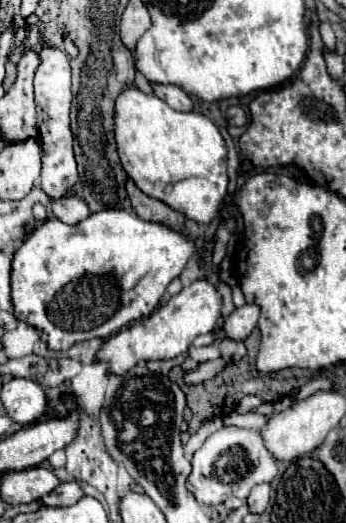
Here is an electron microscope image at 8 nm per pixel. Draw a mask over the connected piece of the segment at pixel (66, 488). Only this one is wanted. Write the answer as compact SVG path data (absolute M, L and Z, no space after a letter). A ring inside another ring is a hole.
M62 481L52 493L42 497L42 503L48 507L68 507L74 505L84 495L84 489L76 481Z

